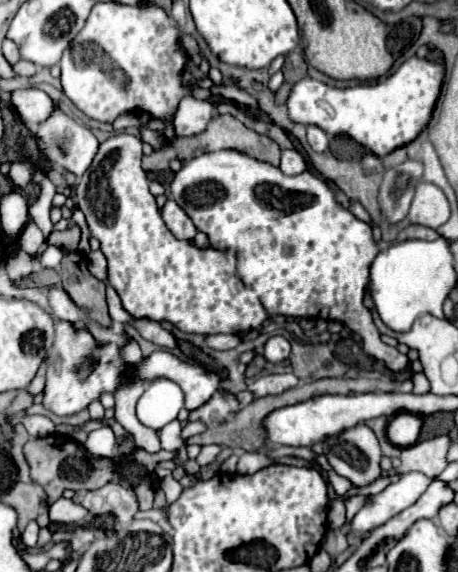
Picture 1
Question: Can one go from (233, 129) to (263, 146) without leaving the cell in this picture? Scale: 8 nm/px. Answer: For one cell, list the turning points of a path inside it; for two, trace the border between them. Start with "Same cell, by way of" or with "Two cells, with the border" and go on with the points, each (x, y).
Same cell, by way of (248, 141)

